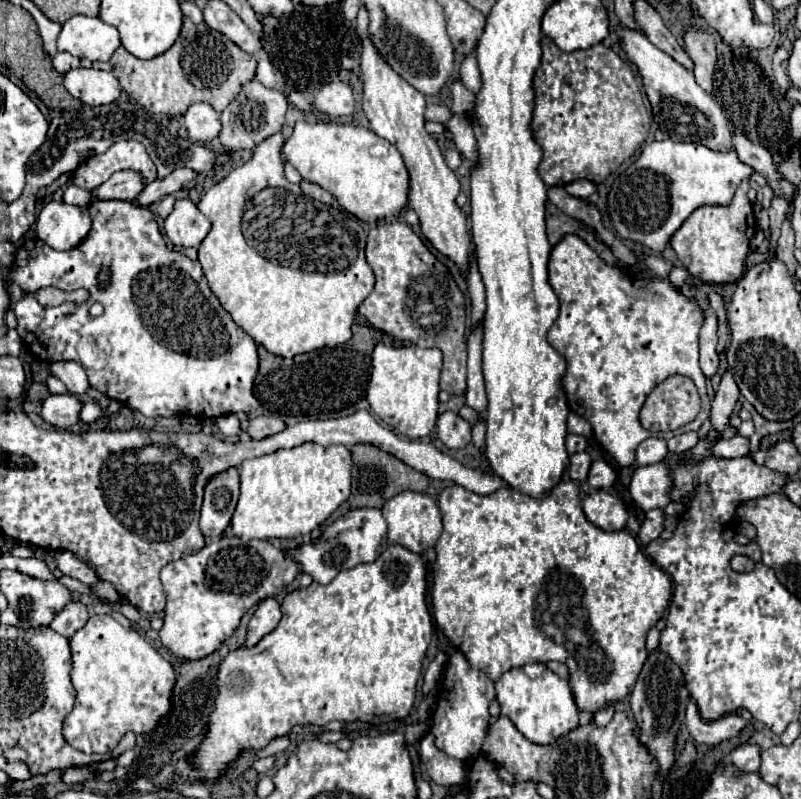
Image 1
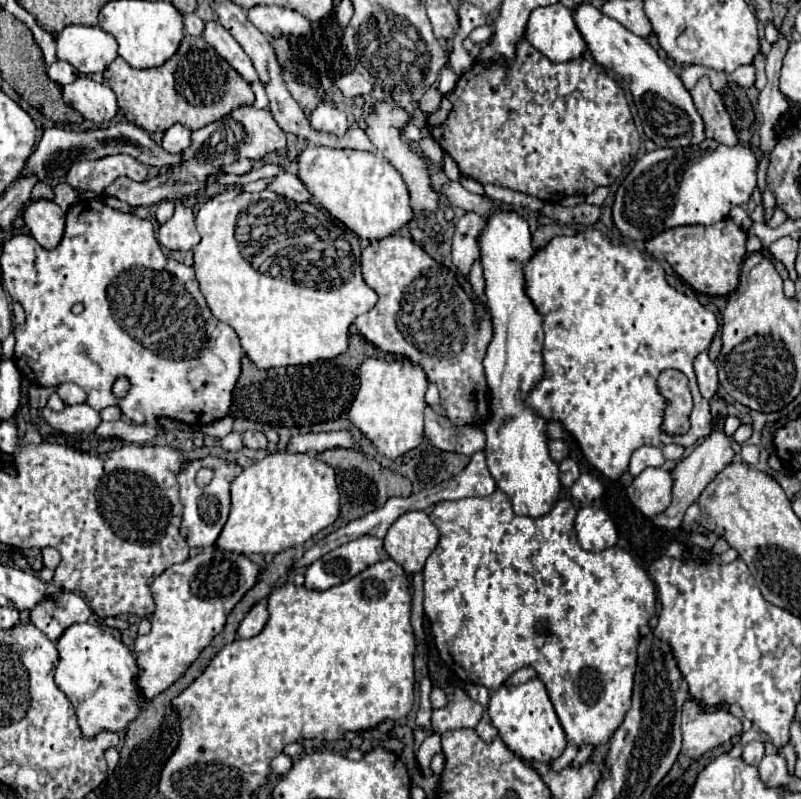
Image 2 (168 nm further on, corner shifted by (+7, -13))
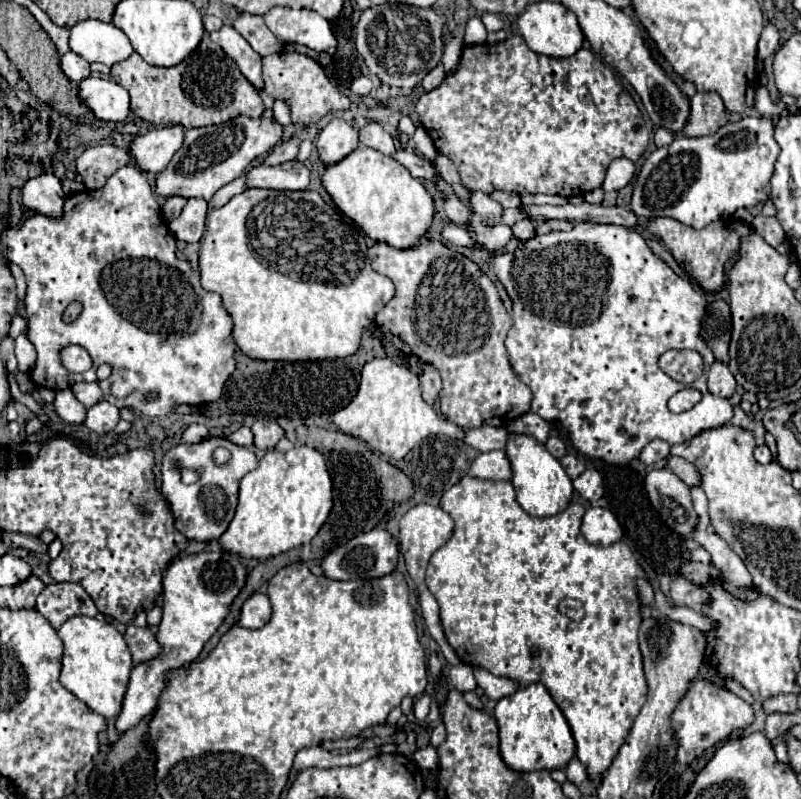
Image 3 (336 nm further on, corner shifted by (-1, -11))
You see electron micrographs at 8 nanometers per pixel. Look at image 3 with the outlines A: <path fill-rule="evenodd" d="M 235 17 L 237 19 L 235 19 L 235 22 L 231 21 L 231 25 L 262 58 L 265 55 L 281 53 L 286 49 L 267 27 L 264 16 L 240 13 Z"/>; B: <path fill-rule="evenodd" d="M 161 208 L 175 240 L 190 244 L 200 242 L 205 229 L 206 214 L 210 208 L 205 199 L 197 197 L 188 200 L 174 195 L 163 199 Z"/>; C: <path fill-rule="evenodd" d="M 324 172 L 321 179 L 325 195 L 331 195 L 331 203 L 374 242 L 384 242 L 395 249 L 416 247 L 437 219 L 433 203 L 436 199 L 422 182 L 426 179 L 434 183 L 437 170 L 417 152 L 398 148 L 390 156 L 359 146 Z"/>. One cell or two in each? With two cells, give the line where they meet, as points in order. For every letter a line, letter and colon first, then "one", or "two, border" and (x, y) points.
A: one
B: two, border (188, 200), (180, 213), (168, 222)
C: two, border (389, 156), (398, 160), (412, 176), (418, 177), (421, 180)

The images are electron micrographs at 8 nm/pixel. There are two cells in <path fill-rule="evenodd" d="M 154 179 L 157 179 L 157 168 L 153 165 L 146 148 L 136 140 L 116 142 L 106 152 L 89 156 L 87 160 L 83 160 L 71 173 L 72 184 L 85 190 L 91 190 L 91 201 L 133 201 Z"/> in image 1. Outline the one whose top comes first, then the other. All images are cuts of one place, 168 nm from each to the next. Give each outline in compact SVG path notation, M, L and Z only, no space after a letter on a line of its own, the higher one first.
M122 140L110 146L106 152L83 160L71 173L71 183L79 188L94 191L114 172L127 169L141 172L147 185L157 179L157 168L142 143Z
M119 170L104 184L91 191L91 201L93 200L135 200L143 192L145 180L141 172L134 170Z

